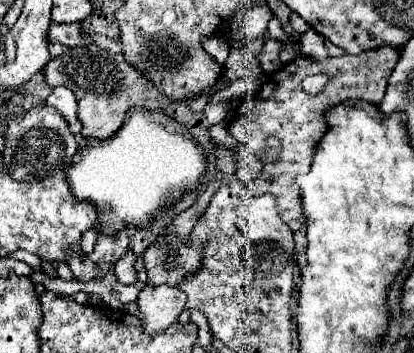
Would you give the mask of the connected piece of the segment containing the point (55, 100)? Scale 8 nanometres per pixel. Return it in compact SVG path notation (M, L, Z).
M56 86L52 90L52 94L46 98L48 106L54 106L56 110L60 110L66 118L66 122L76 122L76 98L72 94L72 90L68 90L66 86Z

